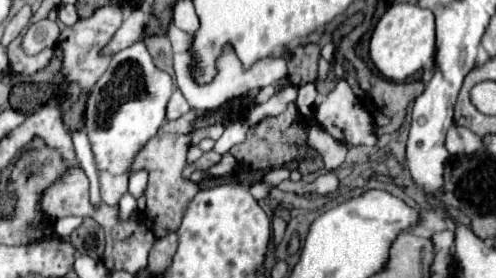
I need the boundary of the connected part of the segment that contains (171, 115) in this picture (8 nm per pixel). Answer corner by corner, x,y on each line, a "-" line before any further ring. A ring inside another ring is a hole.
175,89
175,91
173,91
173,97
171,97
169,105
167,105
167,119
169,119
169,121
171,121
171,119
177,119
177,117
181,117
181,115
185,115
185,113
189,113
189,111
191,111
191,107
189,107
189,103
185,101
183,93
181,93
179,89

